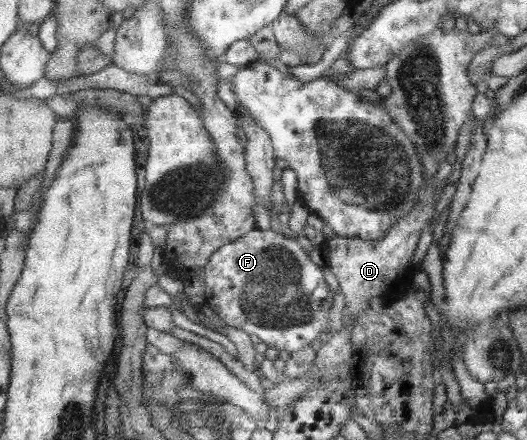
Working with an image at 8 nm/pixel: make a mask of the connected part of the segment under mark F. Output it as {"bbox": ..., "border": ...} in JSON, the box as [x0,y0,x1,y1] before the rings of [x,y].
{"bbox":[203,228,334,353],"border":[[[256,228],[252,232],[245,234],[241,239],[225,244],[222,248],[219,248],[210,257],[209,263],[205,266],[203,276],[206,282],[204,290],[206,301],[213,312],[221,318],[226,325],[241,328],[248,332],[248,334],[255,334],[266,345],[278,351],[283,350],[284,352],[291,353],[304,350],[304,348],[308,348],[309,345],[317,346],[323,337],[331,331],[330,314],[332,314],[332,310],[334,310],[334,291],[332,291],[332,288],[326,283],[326,280],[330,278],[324,277],[322,267],[317,266],[310,260],[310,256],[308,256],[306,251],[300,247],[300,244],[298,244],[294,238],[290,239],[290,237],[282,235],[282,233],[276,233],[272,230]]]}

